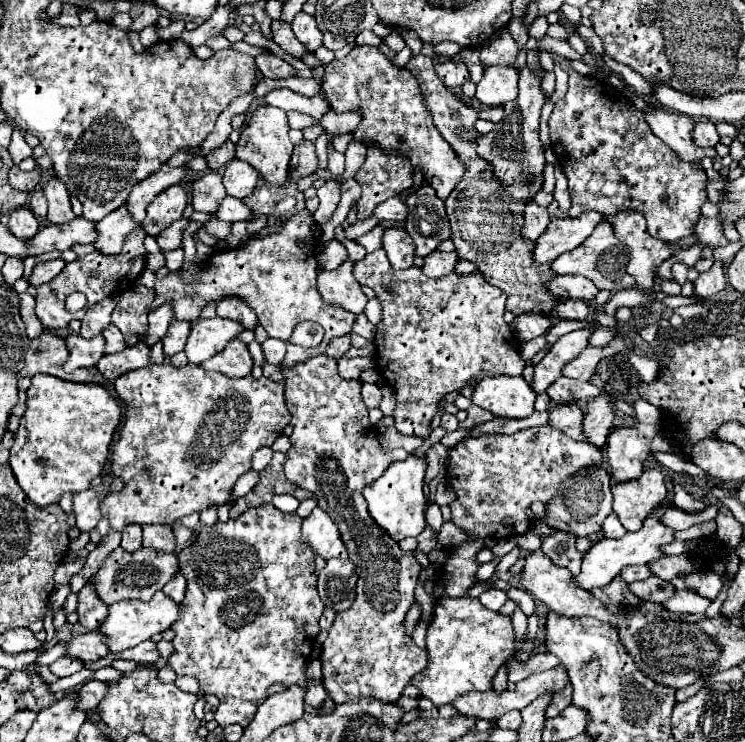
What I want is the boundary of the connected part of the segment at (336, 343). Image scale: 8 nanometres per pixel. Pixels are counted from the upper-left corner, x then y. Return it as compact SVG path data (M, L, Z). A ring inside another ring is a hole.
M343 335L343 337L337 337L337 339L333 339L333 341L329 343L329 347L325 349L325 355L339 359L339 357L343 357L343 353L345 353L349 347L351 347L351 335Z

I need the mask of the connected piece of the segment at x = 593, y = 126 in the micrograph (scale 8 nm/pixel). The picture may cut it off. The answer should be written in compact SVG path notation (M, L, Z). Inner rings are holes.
M553 55L553 59L557 65L561 65L561 69L569 73L569 91L561 101L555 103L549 117L551 147L569 181L571 207L567 215L577 217L587 209L595 209L613 217L623 209L631 209L645 215L647 229L655 239L679 241L683 237L689 237L693 233L693 225L701 215L699 209L707 201L705 171L699 165L681 161L665 143L661 143L661 139L657 139L653 131L649 131L645 113L635 109L633 103L623 93L609 87L607 81L593 75L579 75L569 67L569 59L563 55Z

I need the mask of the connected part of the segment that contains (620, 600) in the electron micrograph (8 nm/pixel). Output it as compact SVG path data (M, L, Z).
M617 575L617 579L613 579L613 583L601 587L597 591L589 591L589 593L599 597L603 603L607 603L607 609L613 613L617 613L619 607L632 607L641 604L641 600L631 593L629 583L625 583L621 579L621 575Z

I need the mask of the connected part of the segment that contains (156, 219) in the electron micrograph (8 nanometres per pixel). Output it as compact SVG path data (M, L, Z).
M181 185L169 187L153 203L147 207L147 217L143 221L143 227L149 235L157 237L165 227L169 227L173 221L183 217L183 211L187 207L187 193Z

